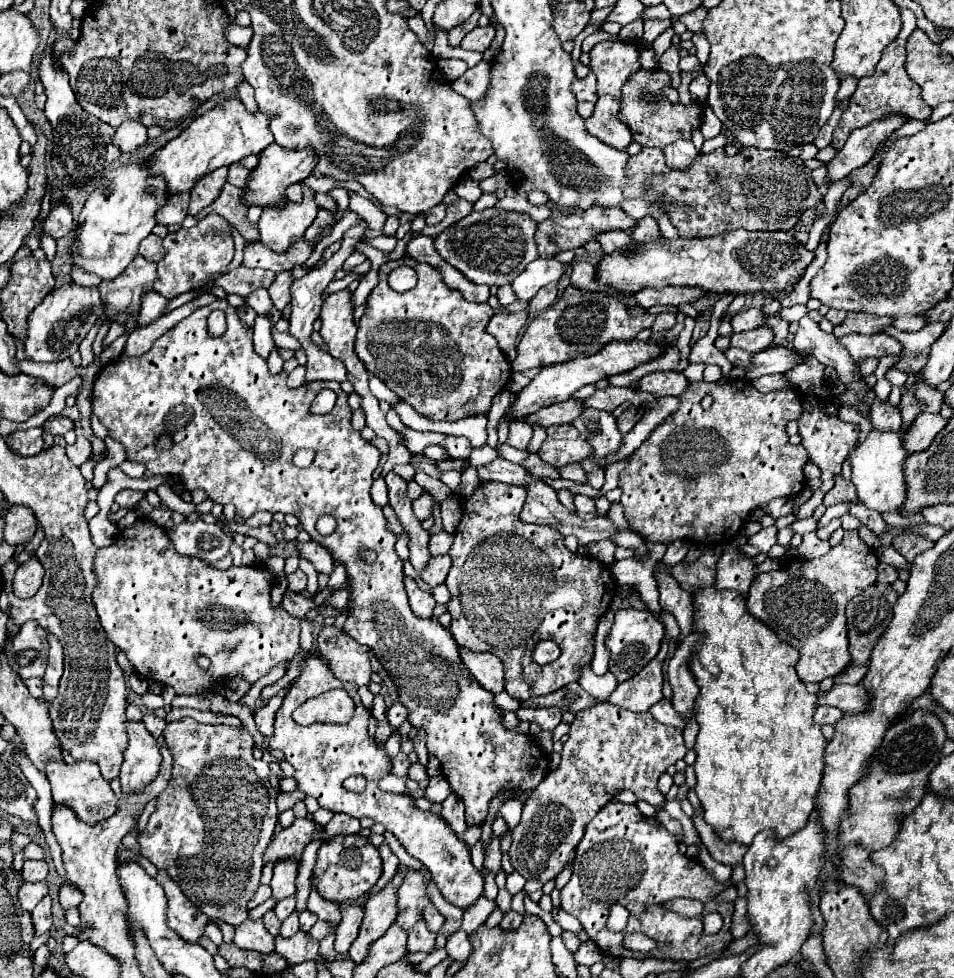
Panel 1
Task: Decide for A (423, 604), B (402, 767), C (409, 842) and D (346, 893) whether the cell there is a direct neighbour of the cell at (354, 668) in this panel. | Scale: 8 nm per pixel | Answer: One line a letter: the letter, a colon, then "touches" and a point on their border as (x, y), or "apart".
A: apart
B: apart
C: touches (333, 672)
D: apart

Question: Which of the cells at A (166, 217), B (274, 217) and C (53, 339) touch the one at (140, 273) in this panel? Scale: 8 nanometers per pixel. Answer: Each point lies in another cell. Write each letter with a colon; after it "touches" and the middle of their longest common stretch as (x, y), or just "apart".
A: apart
B: apart
C: touches (102, 301)

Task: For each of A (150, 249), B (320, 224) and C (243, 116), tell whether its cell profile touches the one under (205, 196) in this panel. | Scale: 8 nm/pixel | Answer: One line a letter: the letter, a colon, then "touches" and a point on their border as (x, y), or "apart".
A: apart
B: apart
C: touches (207, 174)

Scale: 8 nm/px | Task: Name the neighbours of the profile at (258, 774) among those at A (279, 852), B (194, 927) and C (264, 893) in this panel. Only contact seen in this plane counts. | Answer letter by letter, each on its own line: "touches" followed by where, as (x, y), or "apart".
A: touches (266, 849)
B: touches (184, 893)
C: touches (251, 898)

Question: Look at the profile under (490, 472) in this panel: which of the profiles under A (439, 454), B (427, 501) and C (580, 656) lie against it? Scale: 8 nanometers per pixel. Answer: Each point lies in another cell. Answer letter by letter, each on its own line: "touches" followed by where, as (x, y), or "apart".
A: apart
B: apart
C: touches (504, 483)

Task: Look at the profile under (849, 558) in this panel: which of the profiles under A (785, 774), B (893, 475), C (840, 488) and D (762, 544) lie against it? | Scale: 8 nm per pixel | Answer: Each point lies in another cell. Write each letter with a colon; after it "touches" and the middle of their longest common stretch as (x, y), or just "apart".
A: touches (778, 638)
B: apart
C: apart
D: apart

